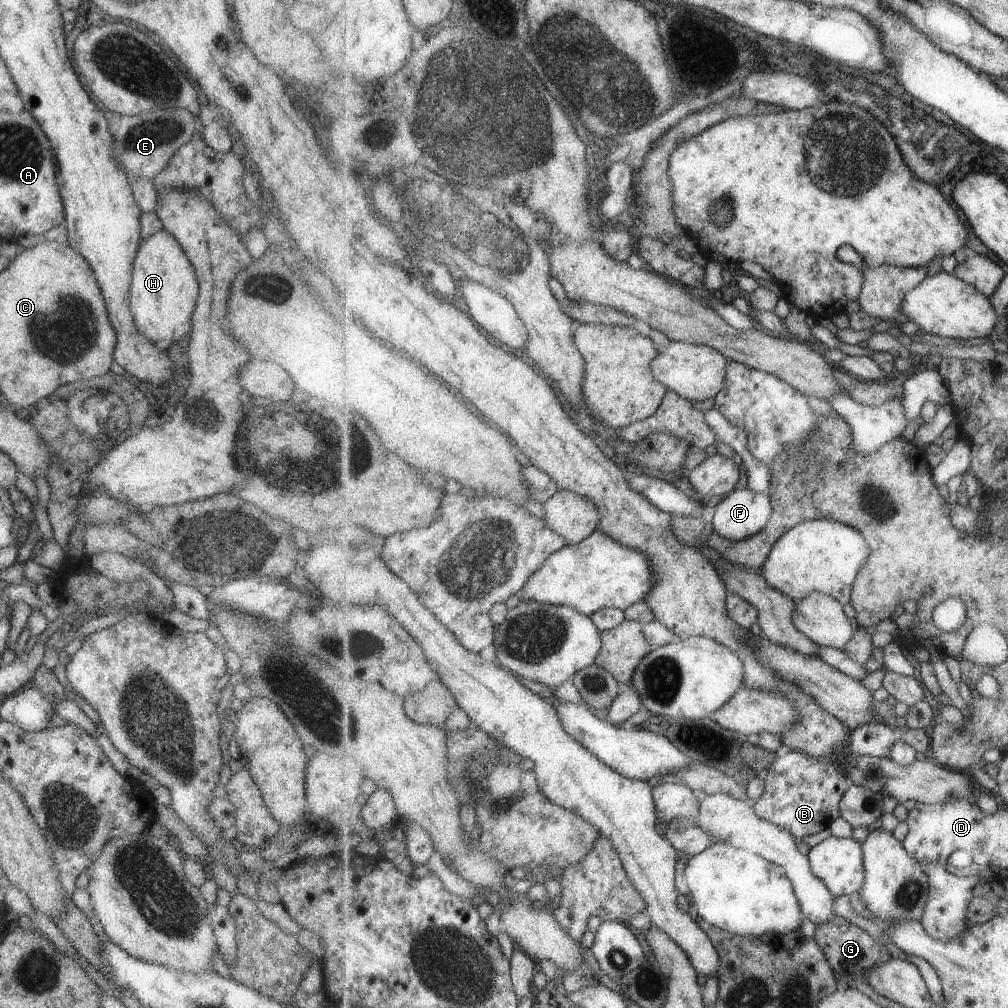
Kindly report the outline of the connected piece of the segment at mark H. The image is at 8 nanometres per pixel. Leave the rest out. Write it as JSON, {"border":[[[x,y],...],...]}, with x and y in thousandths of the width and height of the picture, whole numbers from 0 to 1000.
{"border":[[[164,227],[139,238],[131,260],[128,304],[132,321],[138,331],[152,339],[156,347],[188,331],[189,312],[196,295],[196,278],[192,266],[178,241]]]}

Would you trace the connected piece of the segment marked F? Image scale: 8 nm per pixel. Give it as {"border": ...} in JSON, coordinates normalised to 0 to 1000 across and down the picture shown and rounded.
{"border":[[[741,482],[726,487],[712,499],[706,519],[723,536],[741,536],[761,522],[766,508],[763,489],[747,487]]]}

